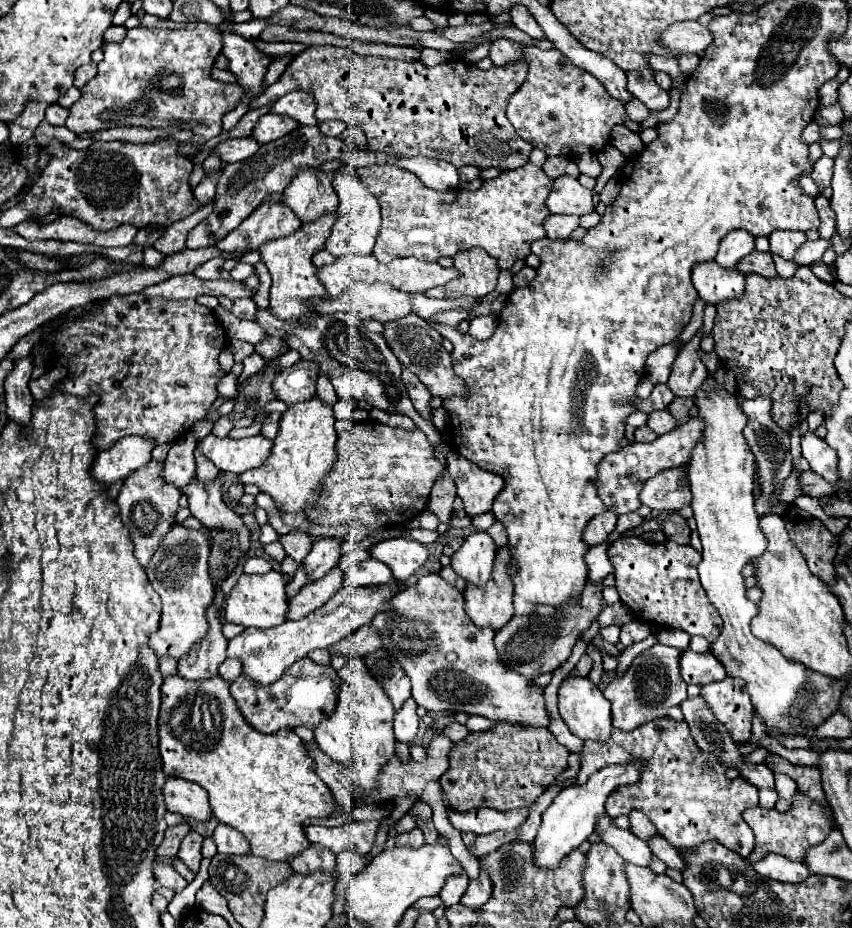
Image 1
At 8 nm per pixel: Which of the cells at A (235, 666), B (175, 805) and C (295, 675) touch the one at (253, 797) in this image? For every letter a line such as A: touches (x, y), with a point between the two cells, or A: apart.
A: touches (223, 677)
B: touches (199, 786)
C: touches (247, 720)

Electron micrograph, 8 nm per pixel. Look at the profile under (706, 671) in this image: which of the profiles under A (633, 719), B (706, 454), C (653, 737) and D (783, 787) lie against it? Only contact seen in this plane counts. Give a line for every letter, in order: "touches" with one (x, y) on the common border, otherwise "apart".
A: touches (679, 670)
B: touches (719, 661)
C: apart
D: apart

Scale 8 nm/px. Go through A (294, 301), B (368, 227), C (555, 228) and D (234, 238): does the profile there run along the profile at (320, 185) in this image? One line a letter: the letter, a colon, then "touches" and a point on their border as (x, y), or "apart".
A: touches (320, 216)
B: touches (335, 191)
C: apart
D: touches (293, 211)

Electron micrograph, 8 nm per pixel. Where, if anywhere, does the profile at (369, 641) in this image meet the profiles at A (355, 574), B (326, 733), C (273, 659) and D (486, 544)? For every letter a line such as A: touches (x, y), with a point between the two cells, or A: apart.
A: apart
B: touches (357, 655)
C: touches (349, 634)
D: apart

